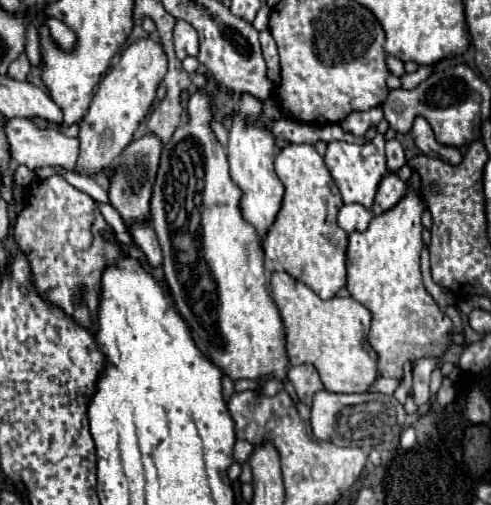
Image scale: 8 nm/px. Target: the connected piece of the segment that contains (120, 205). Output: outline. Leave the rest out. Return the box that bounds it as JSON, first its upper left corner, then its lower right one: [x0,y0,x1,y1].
[109,133,163,233]

